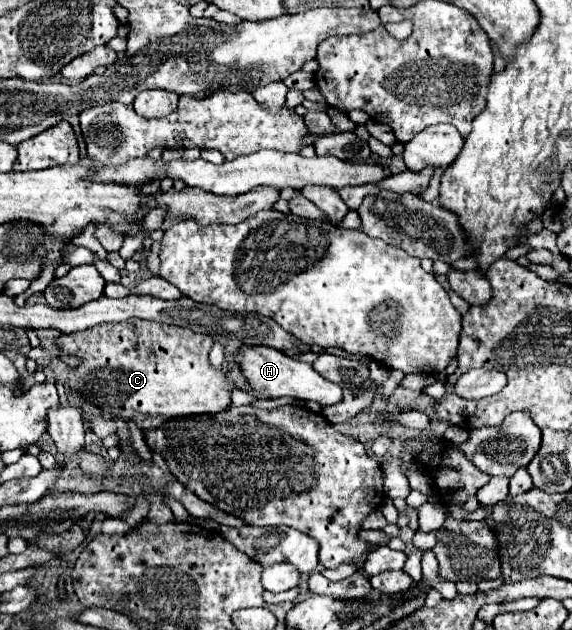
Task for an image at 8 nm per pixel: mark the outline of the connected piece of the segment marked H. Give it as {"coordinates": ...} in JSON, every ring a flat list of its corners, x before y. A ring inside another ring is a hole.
{"coordinates":[[245,347,235,355,237,363,241,365,243,375,251,383,255,391,259,391,265,399,277,399,277,397,293,397,293,399,311,399,319,405,335,405,343,401,343,389,325,377,321,377,311,365,301,363,297,359,287,357,285,353,271,349,271,347]]}

